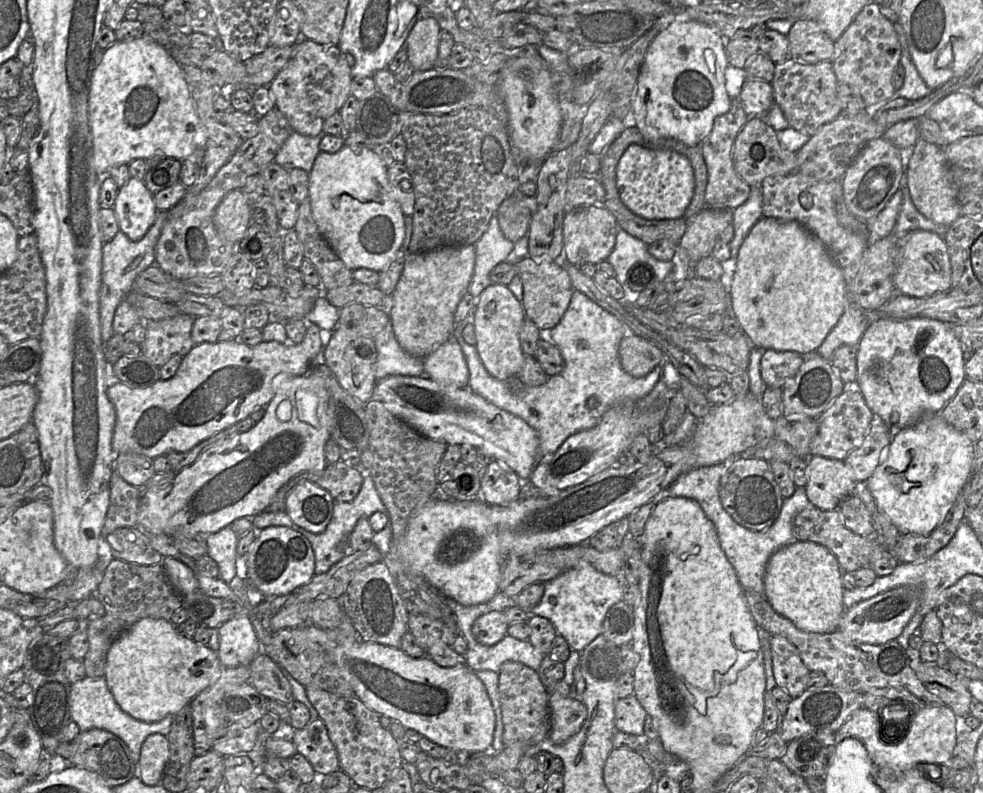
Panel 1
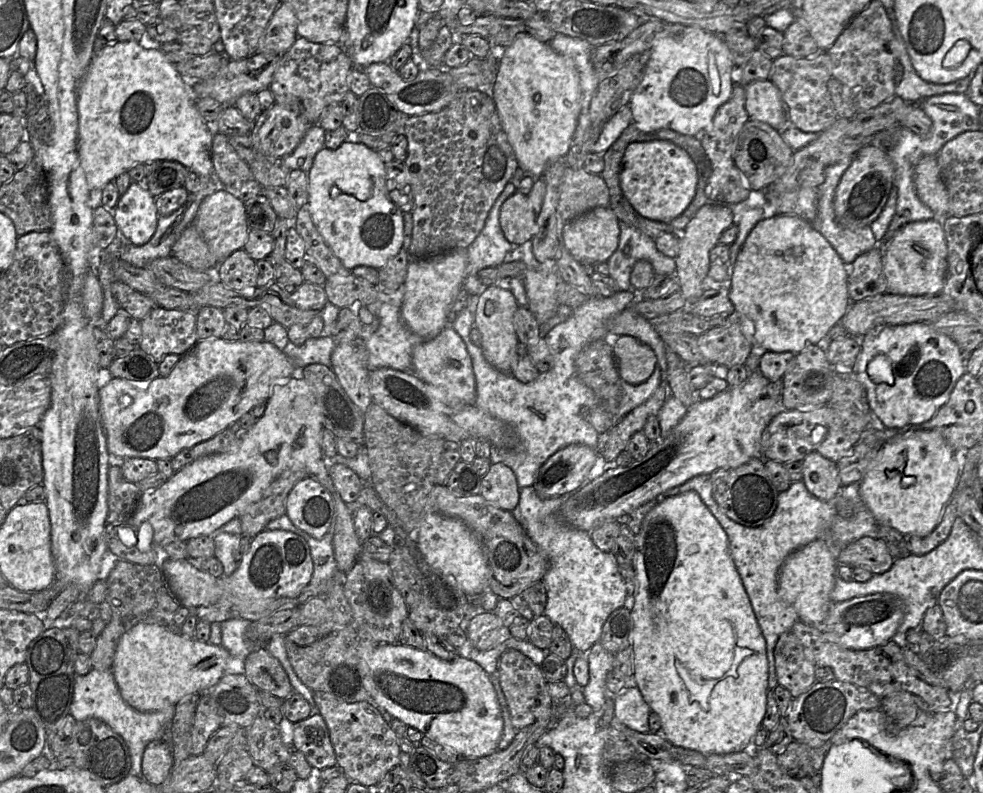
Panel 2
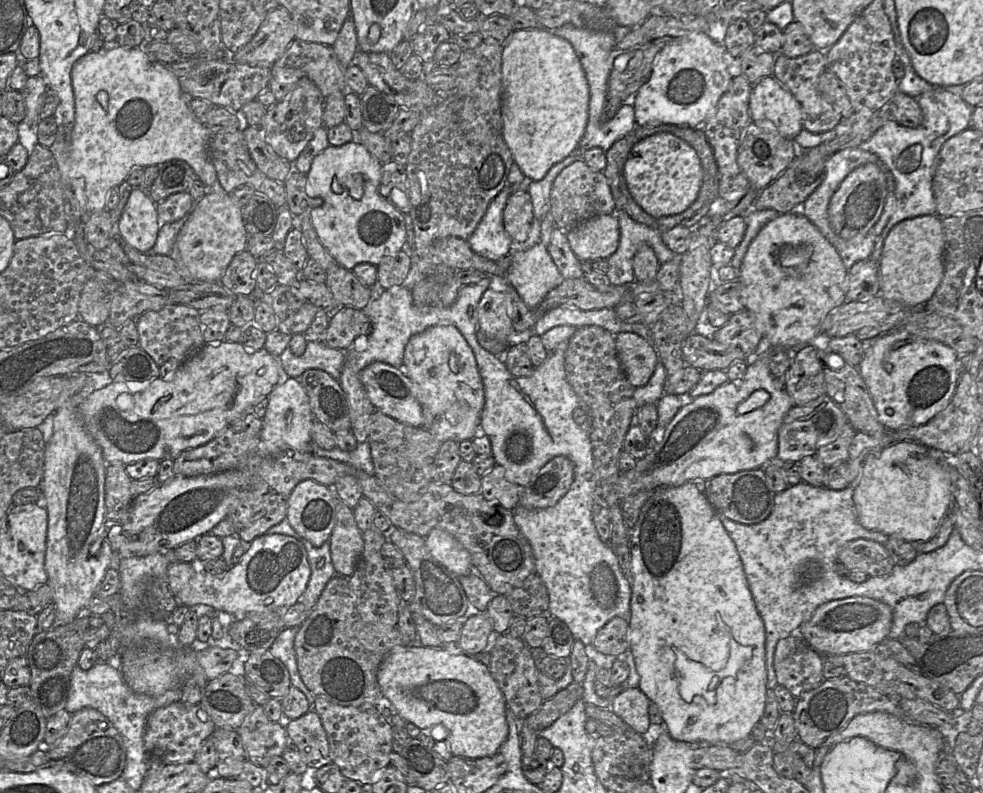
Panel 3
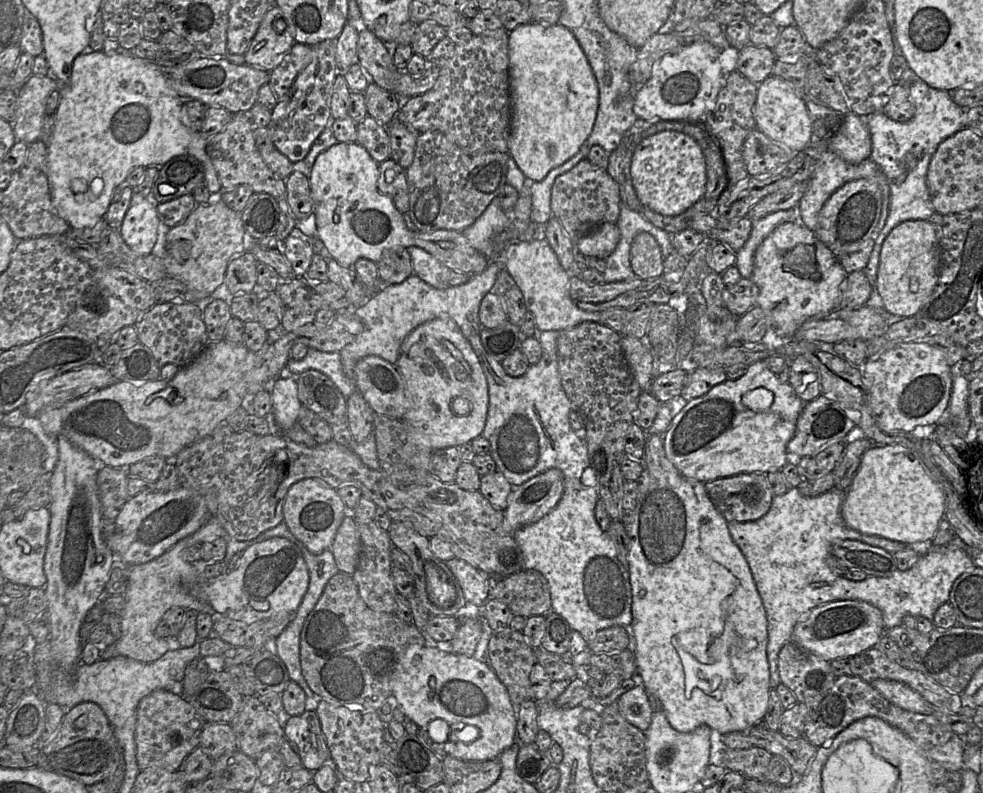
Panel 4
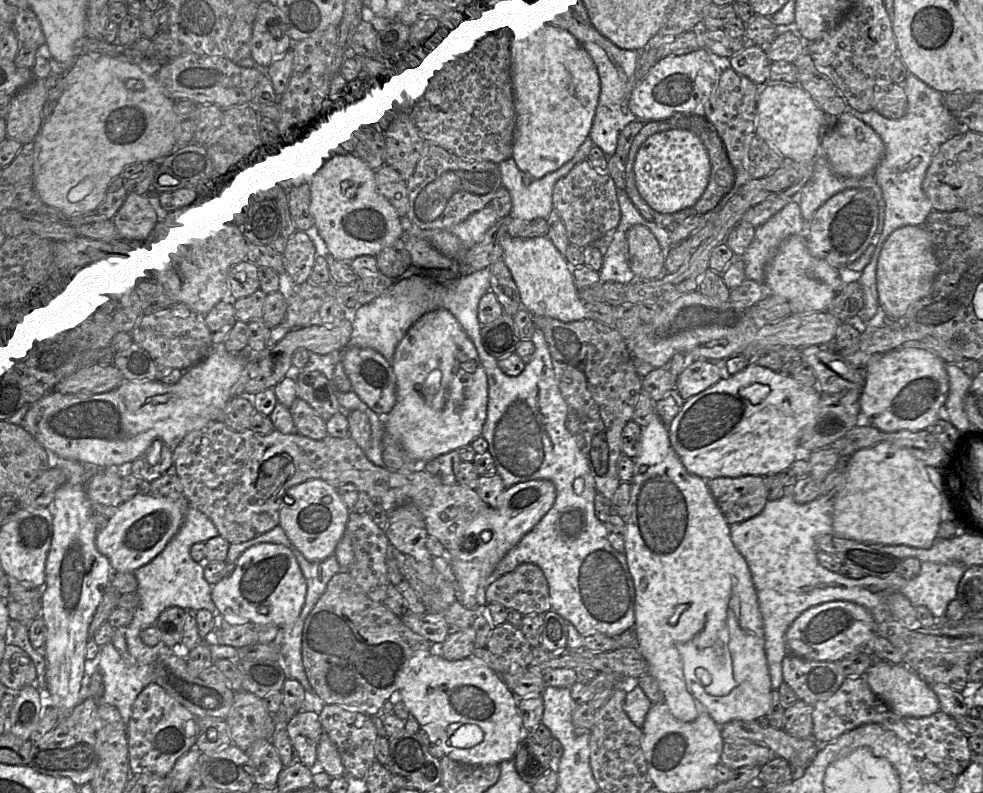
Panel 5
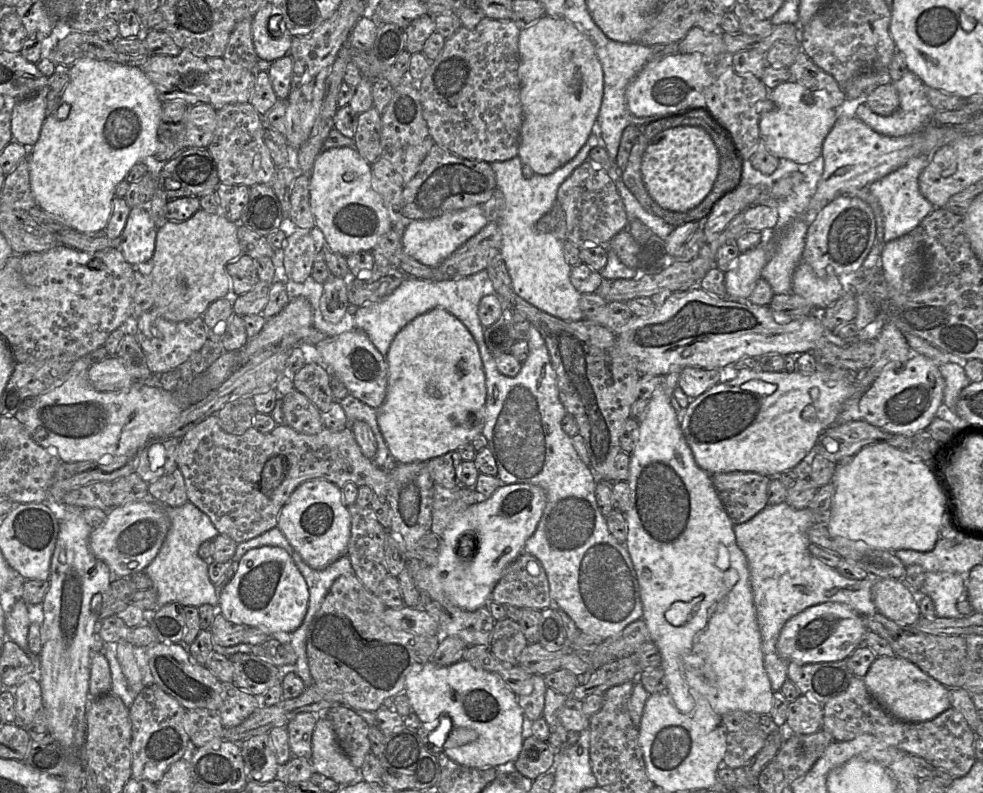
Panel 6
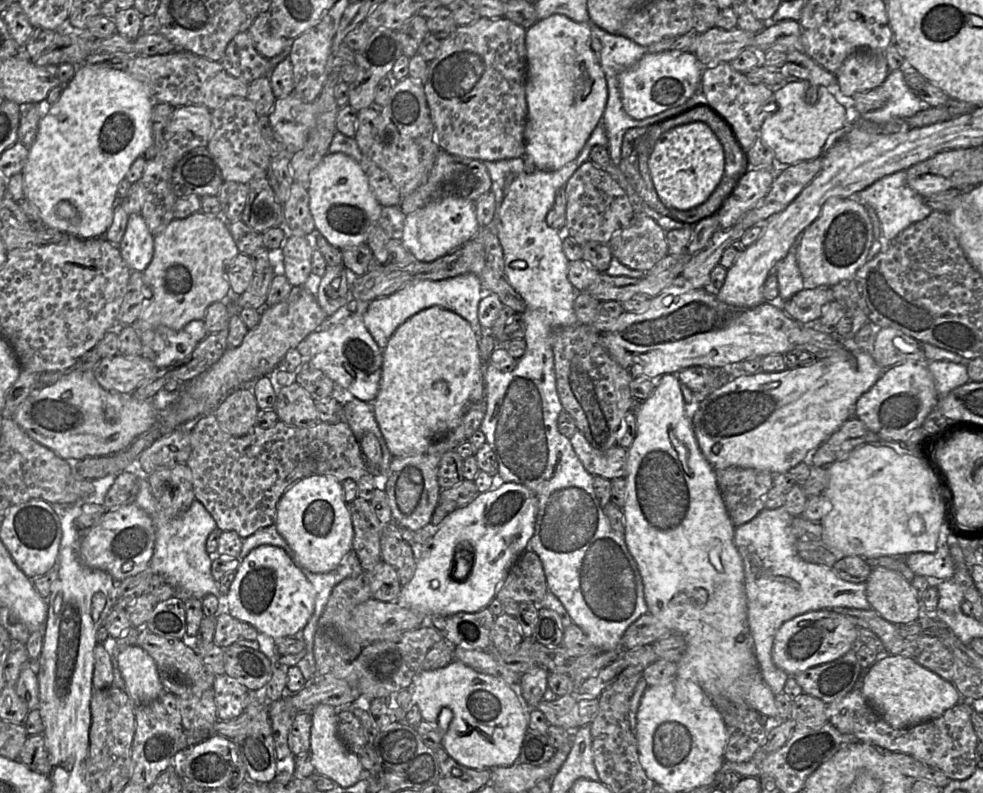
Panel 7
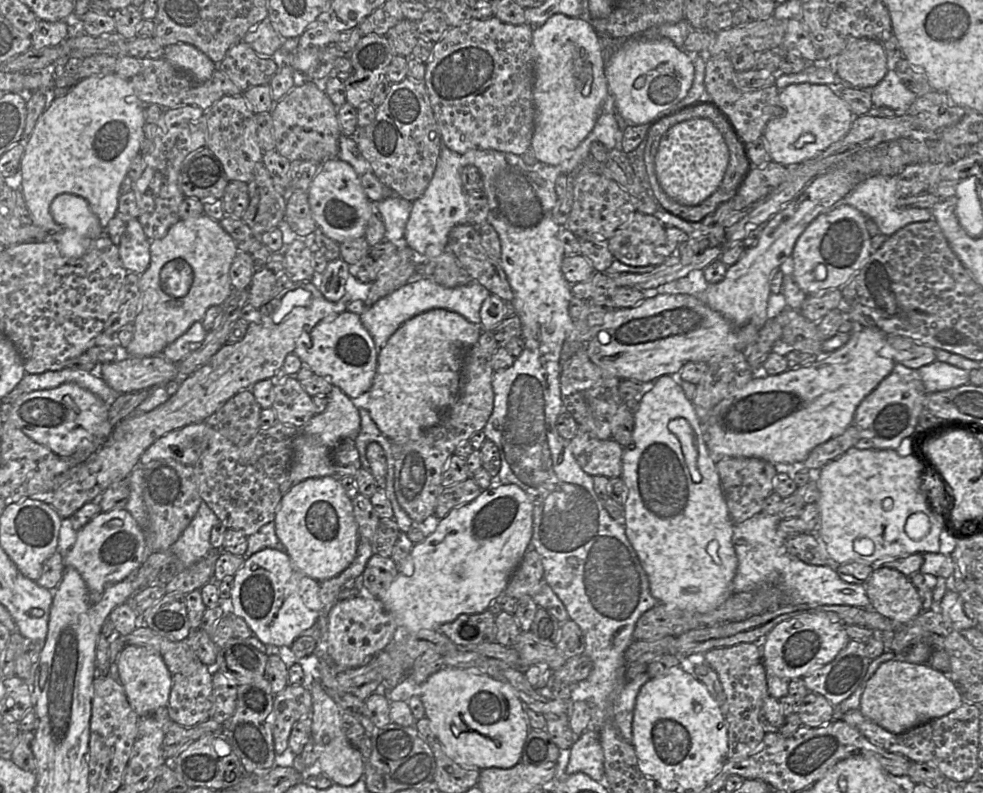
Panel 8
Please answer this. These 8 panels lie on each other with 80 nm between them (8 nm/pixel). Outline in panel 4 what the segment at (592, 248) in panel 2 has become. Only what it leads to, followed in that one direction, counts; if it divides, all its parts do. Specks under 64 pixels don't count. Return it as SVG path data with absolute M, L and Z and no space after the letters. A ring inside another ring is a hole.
M605 222L583 236L576 248L584 256L606 259L617 247L620 230L617 223Z

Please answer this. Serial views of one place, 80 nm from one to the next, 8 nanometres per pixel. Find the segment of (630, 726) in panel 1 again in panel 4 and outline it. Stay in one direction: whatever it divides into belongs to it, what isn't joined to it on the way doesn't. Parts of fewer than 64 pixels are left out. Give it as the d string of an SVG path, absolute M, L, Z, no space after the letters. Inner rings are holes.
M643 684L621 695L617 704L620 714L631 725L647 732L652 721L652 710Z

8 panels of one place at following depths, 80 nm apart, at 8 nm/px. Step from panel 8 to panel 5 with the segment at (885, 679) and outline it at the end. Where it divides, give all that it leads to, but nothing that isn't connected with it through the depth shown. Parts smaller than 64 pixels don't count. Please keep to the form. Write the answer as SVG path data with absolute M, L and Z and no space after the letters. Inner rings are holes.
M875 661L863 677L873 693L899 715L920 718L931 716L940 710L939 700L929 684L903 664Z

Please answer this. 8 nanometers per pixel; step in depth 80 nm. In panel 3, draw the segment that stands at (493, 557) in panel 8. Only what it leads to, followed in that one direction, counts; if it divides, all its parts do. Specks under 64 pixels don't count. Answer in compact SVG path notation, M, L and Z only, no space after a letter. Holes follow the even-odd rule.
M556 456L521 489L519 505L527 509L554 506L568 492L573 480L573 462L565 456Z

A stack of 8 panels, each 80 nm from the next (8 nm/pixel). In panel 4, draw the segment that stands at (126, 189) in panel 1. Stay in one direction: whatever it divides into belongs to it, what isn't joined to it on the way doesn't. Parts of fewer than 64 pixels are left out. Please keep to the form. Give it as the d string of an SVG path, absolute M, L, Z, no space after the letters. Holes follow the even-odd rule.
M133 193L119 230L128 246L142 255L152 253L159 234L160 216L154 198Z

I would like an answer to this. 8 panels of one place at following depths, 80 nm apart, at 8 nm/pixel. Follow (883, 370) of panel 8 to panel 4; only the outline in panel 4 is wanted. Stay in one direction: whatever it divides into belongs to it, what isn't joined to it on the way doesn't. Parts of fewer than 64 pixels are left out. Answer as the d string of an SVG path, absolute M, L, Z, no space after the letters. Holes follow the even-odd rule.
M764 360L754 362L747 367L746 372L740 378L735 380L727 379L726 381L714 386L706 394L687 402L682 410L672 419L667 431L664 433L664 450L666 456L683 476L702 483L719 478L736 476L738 474L766 474L768 472L781 471L782 467L788 462L786 447L795 433L797 418L804 405L805 402L796 395L793 387L788 382L781 382L777 375L769 370Z

